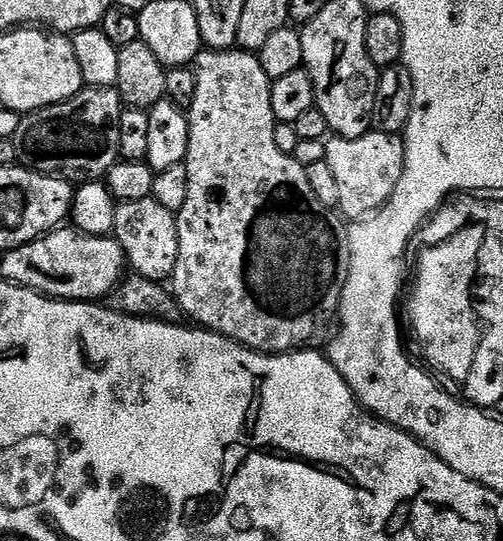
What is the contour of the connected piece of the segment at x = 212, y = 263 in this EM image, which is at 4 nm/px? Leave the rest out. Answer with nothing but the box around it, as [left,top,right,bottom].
[171,50,349,354]

